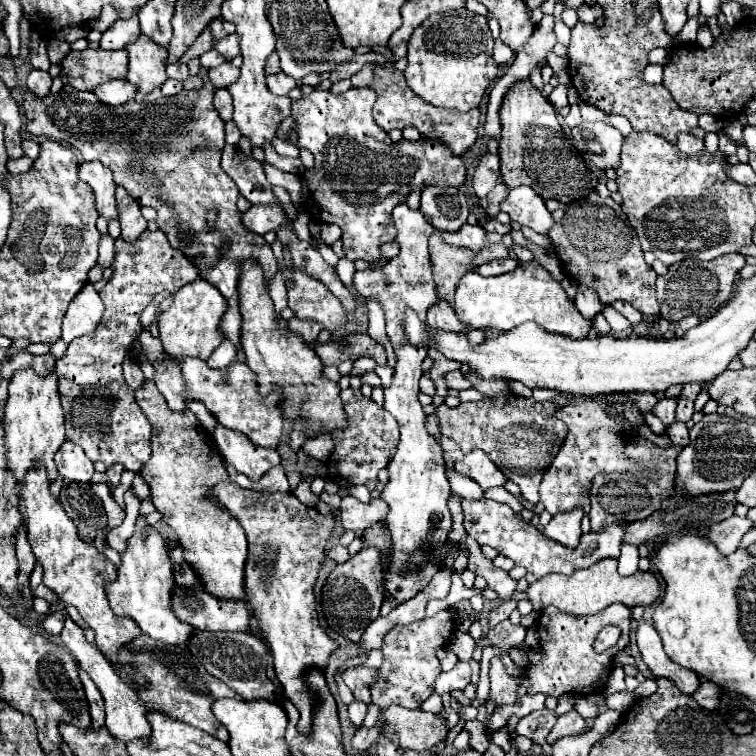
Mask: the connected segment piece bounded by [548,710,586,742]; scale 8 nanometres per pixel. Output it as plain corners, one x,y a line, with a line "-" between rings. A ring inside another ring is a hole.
570,710
568,714
558,716
554,730
548,734
548,742
554,742
554,740
558,740
562,736
570,736
570,734
582,734
584,728
586,728
586,720
576,710

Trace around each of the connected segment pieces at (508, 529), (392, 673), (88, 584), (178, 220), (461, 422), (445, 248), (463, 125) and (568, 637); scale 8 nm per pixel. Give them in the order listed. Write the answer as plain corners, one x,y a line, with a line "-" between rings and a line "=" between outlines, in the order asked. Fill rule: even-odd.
462,500
462,512
464,512
464,530
480,544
480,546
490,546
498,554
504,554
516,562
516,566
524,566
530,574
536,578
542,578
550,572
560,572
560,574
572,574
572,570
588,568
596,564
602,558
618,558
620,556
620,546
624,544
624,532
626,532
626,522
624,524
610,524
604,526
598,532
588,532
580,536
580,544
572,550
568,546
562,546
556,540
550,540
544,536
538,528
534,528
530,522
524,522
518,514
512,512
510,506
494,502
494,500
=
442,610
432,618
424,618
410,626
396,626
384,636
384,664
380,668
380,678
372,686
372,702
380,708
396,704
404,708
418,708
432,692
434,682
442,668
436,658
436,648
444,646
454,634
454,620
450,610
=
36,464
26,474
26,482
22,486
22,498
20,498
20,514
28,528
28,542
32,546
36,560
44,568
44,586
56,592
64,604
70,604
80,612
86,624
96,632
98,650
112,664
122,668
128,680
132,680
138,688
144,688
148,682
140,674
136,674
130,664
122,664
118,660
118,650
124,644
138,638
142,630
136,626
136,622
116,616
110,608
110,602
106,596
106,582
116,578
116,566
102,552
98,552
92,544
84,544
78,538
76,526
72,524
64,508
50,496
50,484
46,480
48,480
46,470
40,464
=
200,66
198,76
204,82
200,90
190,90
190,92
182,90
174,96
160,98
154,104
132,100
124,106
108,106
108,104
100,102
96,98
96,94
92,94
92,92
80,92
80,90
72,90
72,86
64,86
58,94
50,94
44,98
38,98
32,92
26,92
22,108
24,108
24,116
26,116
26,130
30,134
46,136
56,142
66,142
72,148
76,148
86,162
100,160
106,168
110,168
114,172
114,182
118,186
126,188
126,192
132,194
132,198
136,198
136,202
140,206
150,206
156,210
156,214
158,214
156,224
168,236
170,246
184,252
198,266
202,278
208,280
212,286
216,286
220,290
220,294
228,300
228,310
222,316
220,328
224,332
224,338
238,346
236,360
244,362
246,358
244,358
244,354
240,350
240,342
238,342
240,340
240,312
238,312
238,290
236,290
238,272
240,272
238,266
246,258
256,258
256,261
262,266
268,288
271,277
276,274
278,260
272,254
270,244
266,244
260,234
250,232
242,224
242,214
236,206
236,200
238,200
236,184
220,168
220,150
224,146
224,120
218,116
216,108
212,106
214,86
208,78
208,68
-
208,210
218,212
216,230
208,230
208,224
206,224
-
222,240
228,240
228,246
226,246
224,256
218,258
=
508,394
504,398
484,398
480,402
466,402
466,404
460,404
456,408
449,408
448,406
438,406
434,411
439,419
439,425
442,435
452,438
460,447
464,454
469,453
467,451
467,445
474,449
484,450
486,456
498,466
498,470
504,472
504,476
508,480
512,480
514,484
520,486
520,492
522,496
532,504
536,506
538,502
538,486
540,486
540,480
542,480
542,474
548,470
548,466
552,464
554,456
558,454
558,450
562,448
564,444
564,438
568,434
568,428
564,426
562,420
556,418
556,410
560,406
554,404
554,402
536,402
534,398
522,398
522,396
514,396
514,394
=
434,232
430,238
430,260
432,260
432,274
436,282
436,292
448,302
454,302
454,290
458,280
472,270
472,250
456,248
446,244
440,238
440,232
=
376,68
370,88
378,94
378,100
374,104
374,120
386,132
392,128
402,130
406,126
414,126
420,130
420,134
424,138
446,142
448,148
452,150
452,154
456,154
456,156
468,152
474,146
474,142
478,138
478,126
480,126
480,110
478,108
460,112
460,110
452,110
452,108
432,106
432,104
424,102
422,98
416,98
416,94
410,90
410,86
406,86
404,74
398,72
396,68
=
612,604
604,608
598,614
592,616
572,616
566,612
560,612
556,606
548,606
540,618
538,618
538,634
540,634
540,646
544,652
542,664
538,666
526,666
526,678
532,680
532,686
528,694
544,694
544,696
562,696
562,694
594,694
604,692
608,676
612,672
612,658
616,652
624,650
628,646
628,634
630,634
630,608
624,604
-
614,624
622,630
622,636
618,644
602,654
596,654
592,650
592,642
598,636
598,632

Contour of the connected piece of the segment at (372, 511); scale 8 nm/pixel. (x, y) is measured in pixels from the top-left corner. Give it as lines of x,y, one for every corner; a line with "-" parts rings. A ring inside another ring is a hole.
344,496
340,504
340,522
346,530
352,530
356,534
364,532
372,524
376,524
380,518
388,514
388,506
382,498
374,498
368,504
356,500
354,496

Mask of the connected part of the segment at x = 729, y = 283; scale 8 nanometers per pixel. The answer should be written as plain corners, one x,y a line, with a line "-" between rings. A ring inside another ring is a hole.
734,252
734,254
724,254
722,258
714,258
710,262
682,260
668,266
668,272
664,276
658,276
656,280
660,316
668,322
678,322
688,314
696,314
702,320
710,318
720,306
724,306
730,300
734,292
736,274
744,264
746,260
738,252

